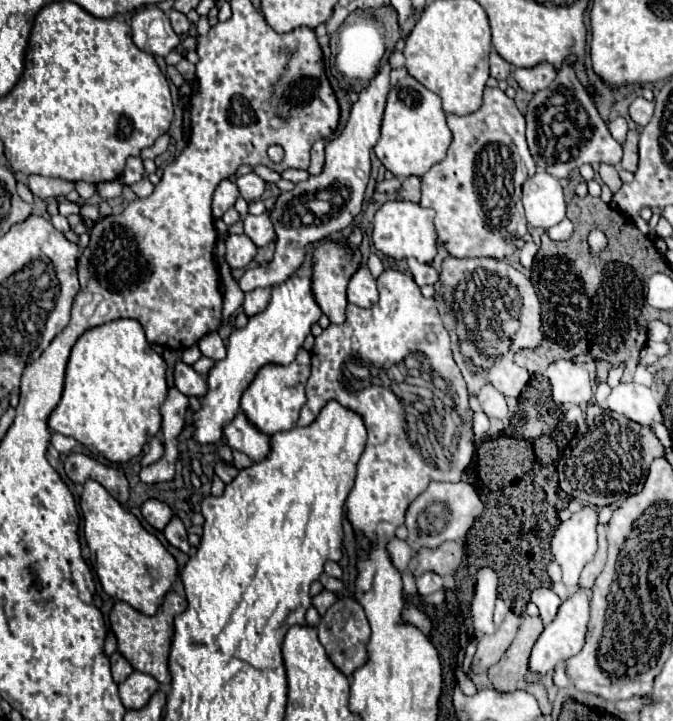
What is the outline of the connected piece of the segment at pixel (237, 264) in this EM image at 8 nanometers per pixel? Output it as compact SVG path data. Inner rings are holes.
M230 235L226 239L226 263L232 271L244 269L256 255L254 243L246 235Z

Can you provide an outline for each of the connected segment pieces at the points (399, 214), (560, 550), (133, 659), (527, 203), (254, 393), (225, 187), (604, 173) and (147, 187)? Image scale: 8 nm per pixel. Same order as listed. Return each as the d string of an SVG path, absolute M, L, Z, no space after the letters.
M386 201L374 217L374 231L372 241L378 251L392 259L406 259L416 257L422 263L430 263L436 257L438 243L436 243L436 229L434 229L434 209L426 209L412 201Z
M592 505L582 507L566 523L556 527L550 541L552 557L562 567L562 581L568 587L576 587L586 563L594 559L598 547L598 511Z
M170 591L164 597L164 601L154 617L142 615L140 611L134 611L128 603L122 603L122 601L118 601L110 613L110 627L116 633L118 651L132 663L132 667L136 671L152 675L160 685L168 685L172 681L170 669L168 669L168 655L170 655L170 641L174 635L174 617L184 613L186 607L188 607L186 597Z
M538 171L522 185L522 205L532 227L550 229L566 215L562 185L546 171Z
M300 349L298 359L292 361L290 365L274 365L274 363L264 365L256 373L254 381L244 391L242 401L240 401L240 407L244 415L248 417L248 421L266 435L274 435L278 431L292 429L298 423L300 409L306 403L304 385L306 385L308 375L310 375L310 353L306 349Z
M224 179L216 191L214 191L214 201L212 201L212 213L216 219L222 217L222 213L234 205L234 201L238 199L238 187L232 179Z
M600 165L600 169L598 169L598 173L600 173L600 177L602 177L602 181L610 187L610 191L618 191L620 187L622 187L622 181L620 181L620 177L618 177L618 171L616 171L616 167L612 167L612 165Z
M144 177L142 181L138 181L138 183L130 185L130 189L132 189L138 197L150 197L150 195L152 195L152 191L154 191L154 185L150 183L150 179L148 179L148 177Z

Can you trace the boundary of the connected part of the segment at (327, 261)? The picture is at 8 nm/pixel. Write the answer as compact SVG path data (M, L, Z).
M326 243L314 251L314 265L312 265L312 291L314 299L320 305L322 313L334 323L340 325L346 321L346 285L354 271L362 265L362 255L356 249L350 249L348 245L338 243Z

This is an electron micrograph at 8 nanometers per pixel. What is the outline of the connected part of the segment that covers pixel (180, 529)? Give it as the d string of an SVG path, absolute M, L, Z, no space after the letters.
M174 515L174 517L170 519L170 523L166 525L166 529L164 529L164 537L168 539L170 545L182 549L184 553L190 551L190 545L188 545L188 539L186 539L186 527L184 527L184 523L180 521L178 515Z

